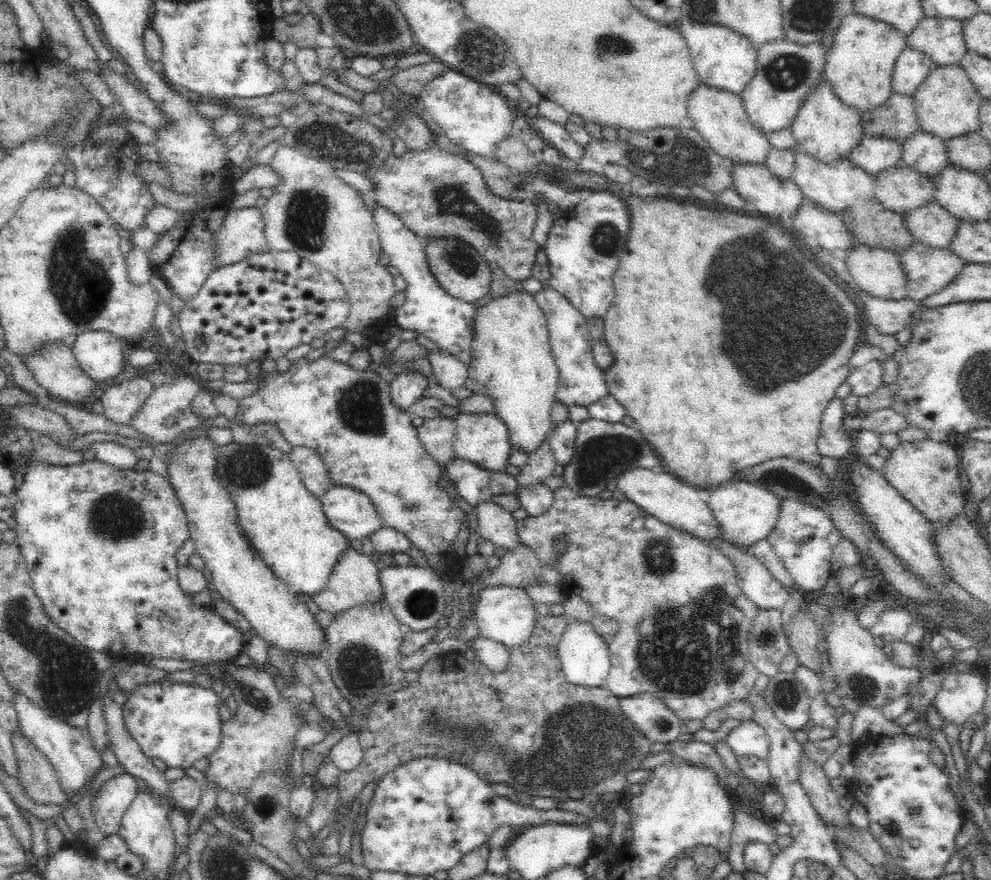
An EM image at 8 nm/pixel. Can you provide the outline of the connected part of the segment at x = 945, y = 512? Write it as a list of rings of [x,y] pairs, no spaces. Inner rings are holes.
[[[929,436],[922,442],[901,443],[891,453],[883,466],[885,479],[933,527],[943,527],[963,513],[966,486],[960,481],[960,466],[952,441],[944,442],[938,436]]]

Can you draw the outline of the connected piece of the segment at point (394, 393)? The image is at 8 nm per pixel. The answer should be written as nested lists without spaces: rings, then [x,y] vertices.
[[[410,371],[406,374],[400,374],[396,380],[389,385],[390,399],[392,403],[404,411],[410,413],[411,406],[422,398],[422,391],[429,386],[427,377],[421,376],[416,372]]]

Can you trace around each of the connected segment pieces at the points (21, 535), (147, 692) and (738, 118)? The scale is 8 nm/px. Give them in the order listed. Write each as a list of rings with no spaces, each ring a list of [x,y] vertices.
[[[101,460],[82,461],[76,465],[52,466],[42,461],[30,461],[23,472],[23,481],[13,499],[13,517],[16,518],[15,528],[18,545],[21,548],[22,556],[31,578],[32,587],[36,596],[42,602],[44,613],[56,627],[72,635],[78,642],[90,648],[92,651],[104,652],[110,658],[116,658],[120,664],[130,658],[138,658],[149,655],[152,658],[182,659],[190,663],[202,666],[208,663],[221,663],[236,658],[242,652],[244,641],[243,633],[228,620],[218,615],[212,605],[198,605],[192,600],[192,595],[182,591],[177,576],[180,565],[177,563],[176,553],[184,541],[190,539],[188,523],[184,509],[180,506],[180,501],[175,495],[168,479],[162,474],[150,469],[138,470],[136,468],[116,468],[111,464],[106,464]]]
[[[164,678],[158,682],[140,685],[126,697],[122,714],[124,724],[149,759],[160,758],[169,768],[187,769],[219,747],[223,722],[218,712],[223,696],[214,693],[213,689],[202,688],[195,683],[179,684]]]
[[[700,83],[689,96],[687,112],[689,125],[696,129],[708,143],[708,147],[720,156],[732,161],[733,165],[764,165],[771,145],[767,134],[758,131],[743,108],[740,95],[720,91]]]

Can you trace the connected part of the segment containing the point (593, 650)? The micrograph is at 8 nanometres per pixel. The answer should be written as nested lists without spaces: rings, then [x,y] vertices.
[[[569,621],[564,634],[561,636],[557,651],[561,669],[568,682],[581,687],[600,687],[610,670],[608,645],[596,633],[593,622]]]

